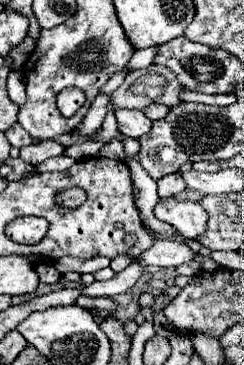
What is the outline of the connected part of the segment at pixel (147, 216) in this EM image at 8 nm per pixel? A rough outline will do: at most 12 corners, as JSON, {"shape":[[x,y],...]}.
{"shape":[[129,160],[135,186],[135,204],[151,234],[171,236],[185,244],[185,236],[153,214],[155,180],[137,160]]}

